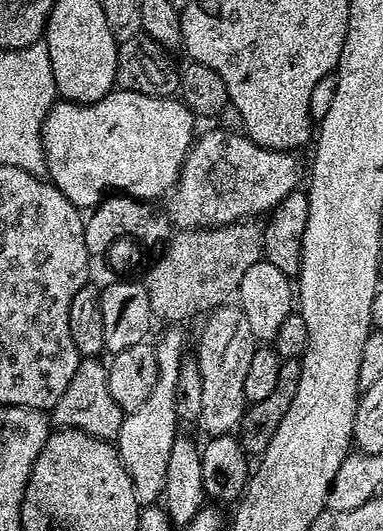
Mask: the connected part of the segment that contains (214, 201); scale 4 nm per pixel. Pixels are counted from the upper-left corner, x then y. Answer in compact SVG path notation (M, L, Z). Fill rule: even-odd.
M214 129L208 134L200 133L192 142L179 173L179 181L170 191L171 203L165 206L165 210L176 227L228 226L231 222L259 216L255 214L266 215L300 185L299 162L294 153L266 150L243 134Z

